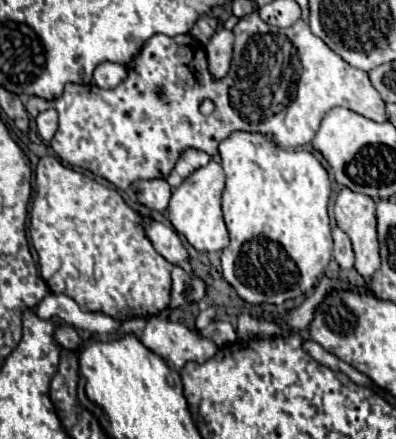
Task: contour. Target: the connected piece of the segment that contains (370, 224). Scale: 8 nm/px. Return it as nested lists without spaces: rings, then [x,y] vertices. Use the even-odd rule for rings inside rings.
[[[346,187],[338,193],[334,205],[336,223],[352,241],[356,255],[354,267],[364,279],[370,279],[380,267],[374,207],[376,205],[368,195],[354,193]]]

